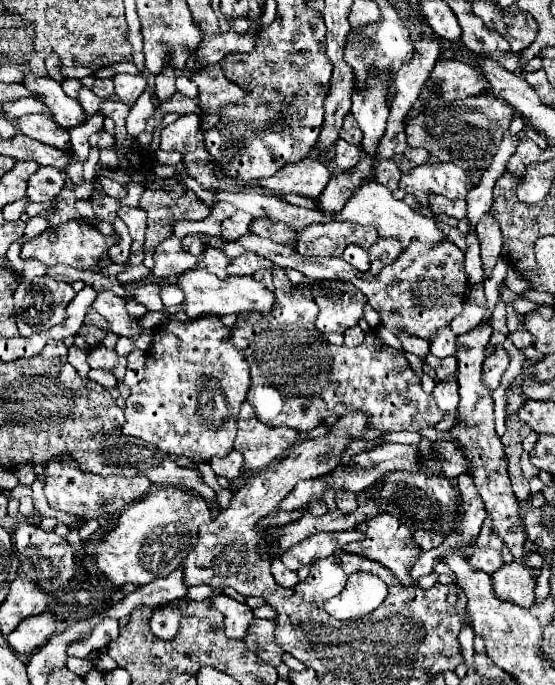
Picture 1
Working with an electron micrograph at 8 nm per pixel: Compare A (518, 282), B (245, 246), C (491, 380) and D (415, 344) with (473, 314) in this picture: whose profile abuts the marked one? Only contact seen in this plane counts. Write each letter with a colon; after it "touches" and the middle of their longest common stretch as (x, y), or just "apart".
A: apart
B: touches (458, 314)
C: apart
D: apart

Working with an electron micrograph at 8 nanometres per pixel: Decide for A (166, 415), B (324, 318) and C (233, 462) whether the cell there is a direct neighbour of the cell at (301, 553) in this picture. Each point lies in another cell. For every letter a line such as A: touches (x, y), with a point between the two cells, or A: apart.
A: apart
B: apart
C: apart

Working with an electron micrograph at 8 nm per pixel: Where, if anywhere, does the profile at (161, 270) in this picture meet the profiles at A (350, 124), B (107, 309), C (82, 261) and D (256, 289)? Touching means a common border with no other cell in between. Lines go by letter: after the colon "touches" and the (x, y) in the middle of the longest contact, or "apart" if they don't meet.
A: apart
B: apart
C: apart
D: touches (185, 272)

